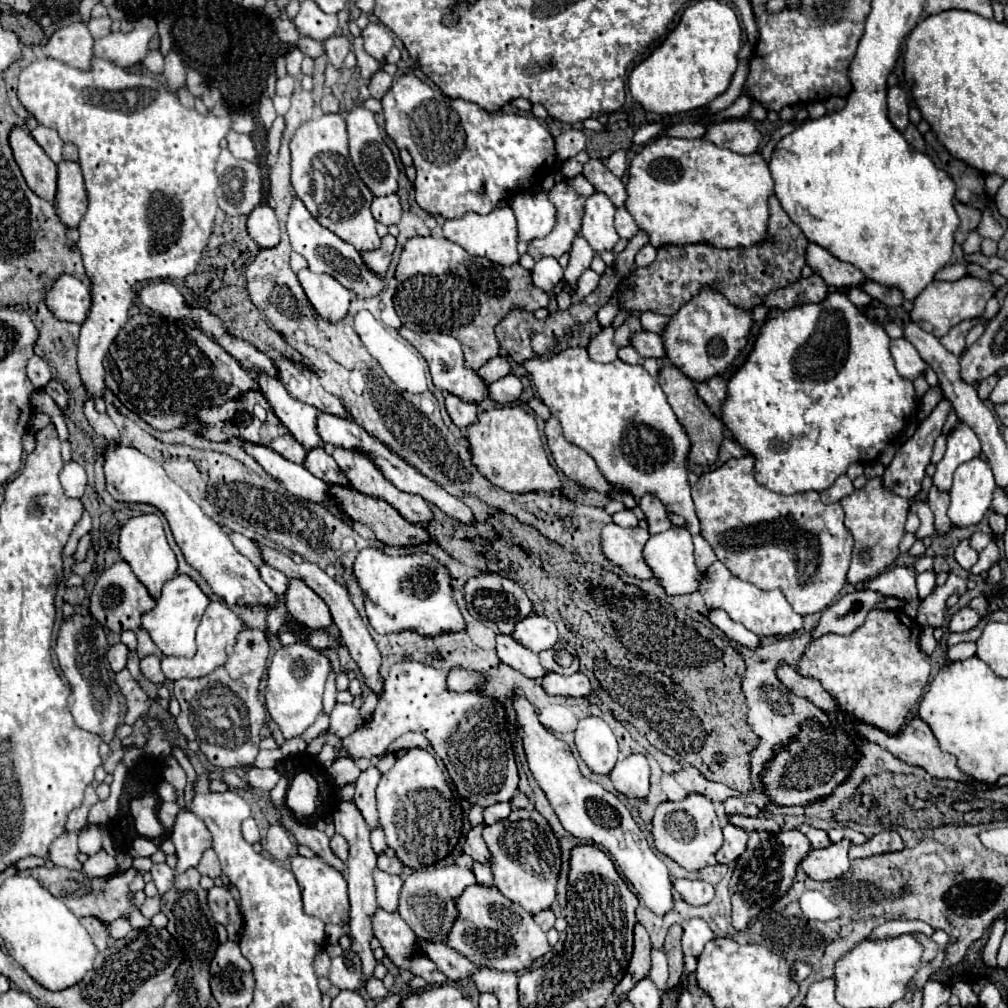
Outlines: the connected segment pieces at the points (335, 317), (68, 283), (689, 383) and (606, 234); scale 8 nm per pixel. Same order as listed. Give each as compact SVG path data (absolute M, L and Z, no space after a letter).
M309 268L297 272L297 278L313 304L313 308L329 322L339 322L347 316L351 294L329 274L315 274Z
M59 276L59 280L47 292L47 306L59 320L85 322L91 308L91 292L81 280L73 276Z
M663 366L661 374L659 374L659 384L663 388L663 392L667 394L667 400L673 408L673 412L677 414L681 426L685 428L685 432L691 438L691 452L689 452L689 462L691 464L715 464L717 456L719 456L719 448L721 448L721 440L723 440L723 422L719 418L715 418L715 414L705 406L705 402L697 396L695 384L693 380L689 380L687 376L683 376L683 372L679 372L675 366Z
M595 192L585 202L585 212L581 218L581 236L591 244L595 252L611 250L619 240L613 226L615 206L603 192Z

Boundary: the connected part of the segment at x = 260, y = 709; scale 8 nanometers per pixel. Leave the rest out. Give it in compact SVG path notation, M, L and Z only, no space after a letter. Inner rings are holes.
M243 628L237 642L227 646L227 660L203 678L183 678L175 682L173 696L181 706L177 718L179 732L195 740L207 760L217 768L249 768L259 752L259 730L265 724L267 710L259 700L259 682L267 666L269 644L261 630Z

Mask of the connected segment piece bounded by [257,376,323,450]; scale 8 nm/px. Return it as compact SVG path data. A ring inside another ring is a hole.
M257 376L261 384L261 392L271 404L273 412L281 420L281 424L293 434L293 438L305 448L323 448L323 440L317 434L317 416L319 410L311 408L309 404L303 404L299 400L293 400L281 380L271 380L269 376Z

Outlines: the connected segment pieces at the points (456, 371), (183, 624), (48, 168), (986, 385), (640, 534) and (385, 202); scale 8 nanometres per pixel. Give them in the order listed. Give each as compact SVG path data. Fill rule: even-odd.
M401 328L399 334L409 340L421 354L423 358L427 360L429 368L431 368L431 378L433 378L433 384L437 390L447 390L451 394L455 394L457 398L461 398L463 402L481 402L489 396L489 386L487 382L475 372L475 370L469 370L465 366L465 358L463 358L463 352L461 352L461 344L453 338L453 336L447 336L447 334L417 334L413 330L405 330Z
M173 576L165 586L163 592L149 612L141 616L143 630L149 632L151 640L165 656L195 656L195 628L209 604L209 598L201 592L201 588L189 576Z
M13 128L11 148L15 160L27 180L27 186L49 202L55 202L57 194L57 164L43 152L43 148L33 140L23 128Z
M993 375L979 383L977 392L981 400L983 401L988 400L989 394L996 386L998 379L999 379L998 375Z
M607 524L601 532L601 552L625 574L647 580L653 578L651 568L647 568L643 560L643 544L647 538L649 532L639 526L621 528L617 524Z
M389 194L389 196L375 198L373 204L371 204L371 212L373 212L373 218L377 222L383 222L385 226L397 224L399 218L401 218L401 202L399 202L399 196L397 194Z

